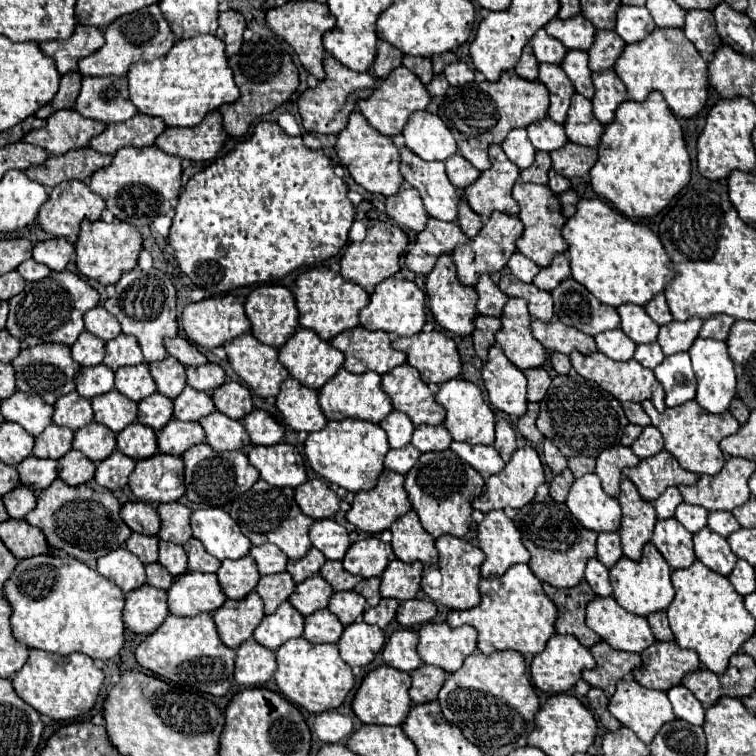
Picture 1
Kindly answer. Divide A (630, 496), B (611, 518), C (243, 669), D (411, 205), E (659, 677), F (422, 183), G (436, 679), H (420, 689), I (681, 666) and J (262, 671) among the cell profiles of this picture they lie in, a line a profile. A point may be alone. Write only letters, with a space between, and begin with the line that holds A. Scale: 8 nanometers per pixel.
A
B
C J
D
E I
F
G H

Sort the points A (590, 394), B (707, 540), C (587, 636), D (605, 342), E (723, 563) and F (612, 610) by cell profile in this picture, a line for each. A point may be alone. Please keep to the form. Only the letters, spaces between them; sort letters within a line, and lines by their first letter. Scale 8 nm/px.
A
B E
C
D
F

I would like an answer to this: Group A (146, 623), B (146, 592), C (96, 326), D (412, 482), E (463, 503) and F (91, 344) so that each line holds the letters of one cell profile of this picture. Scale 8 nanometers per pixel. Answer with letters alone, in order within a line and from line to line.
A B
C
D E
F

